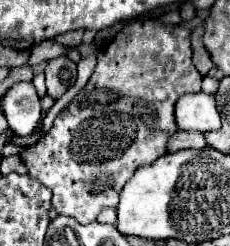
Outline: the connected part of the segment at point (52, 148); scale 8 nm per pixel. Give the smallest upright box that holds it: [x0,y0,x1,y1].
[20,20,202,224]

